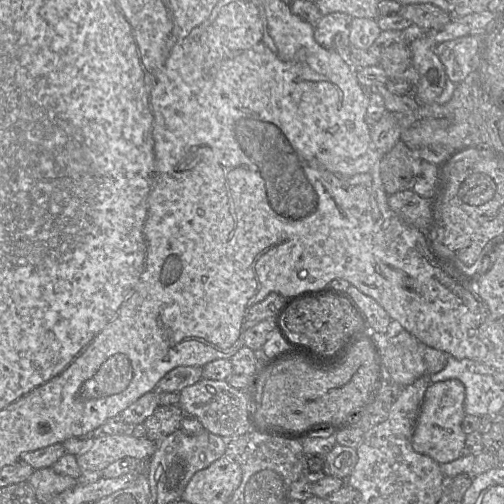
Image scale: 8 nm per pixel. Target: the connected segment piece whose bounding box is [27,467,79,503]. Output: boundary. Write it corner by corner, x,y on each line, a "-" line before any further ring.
46,467
34,470
27,482
33,488
37,502
40,503
74,487
79,479
59,474
52,467

